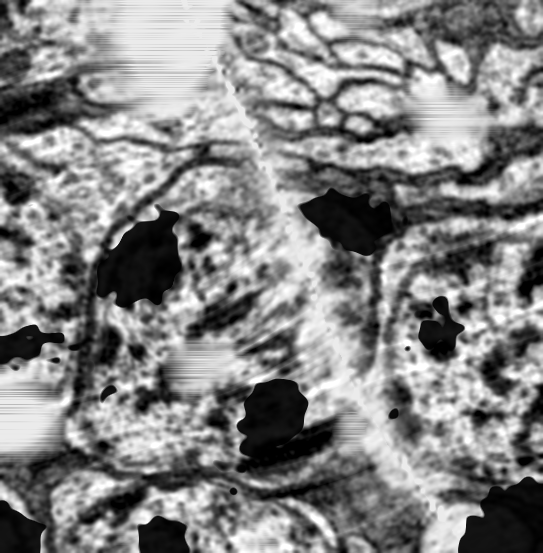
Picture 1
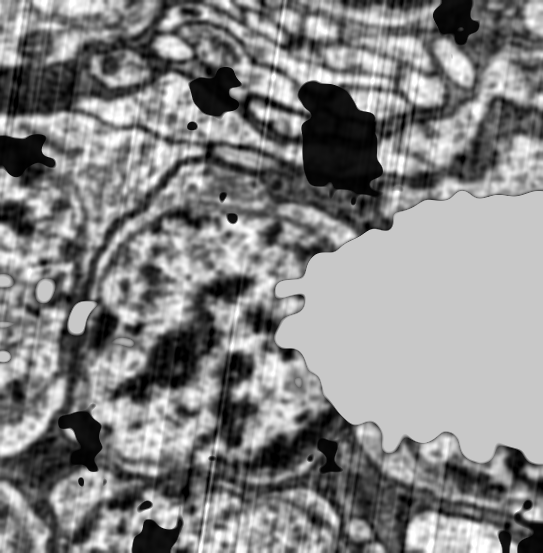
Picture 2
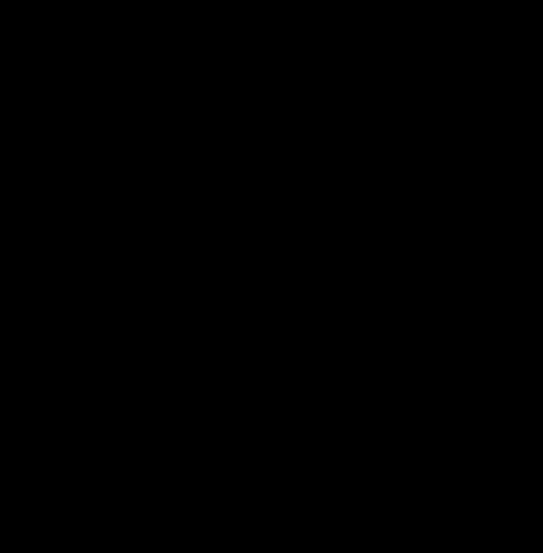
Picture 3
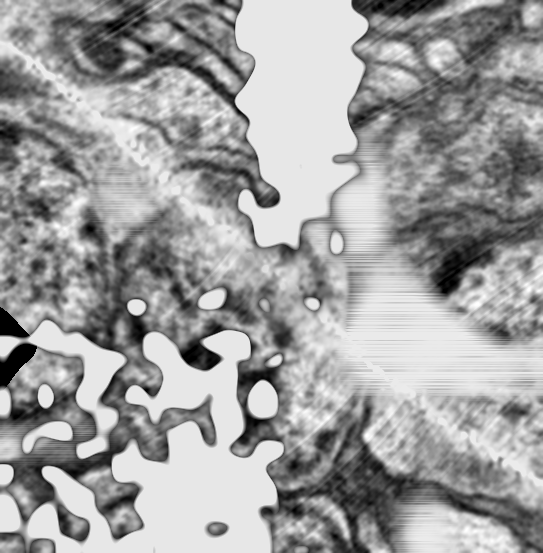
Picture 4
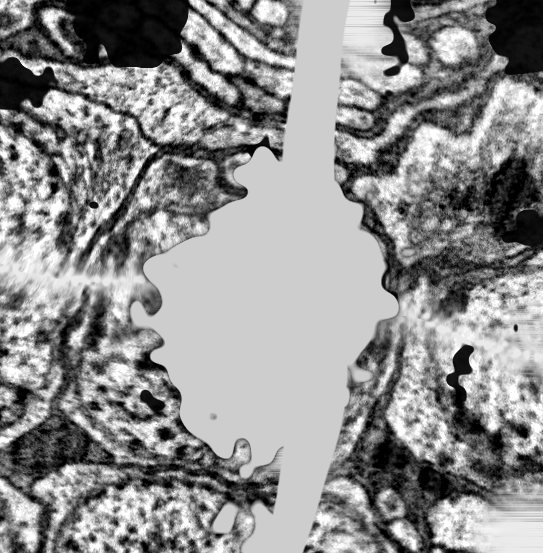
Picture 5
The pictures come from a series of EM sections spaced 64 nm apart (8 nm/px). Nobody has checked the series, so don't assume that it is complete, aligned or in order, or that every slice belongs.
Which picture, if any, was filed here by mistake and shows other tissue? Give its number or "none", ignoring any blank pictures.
none

